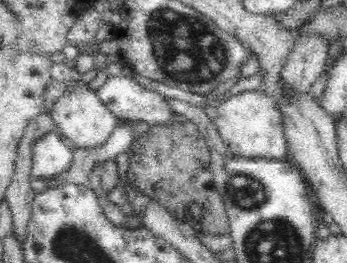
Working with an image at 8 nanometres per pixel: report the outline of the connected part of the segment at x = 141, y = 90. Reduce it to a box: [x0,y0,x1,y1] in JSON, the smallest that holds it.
[95,75,175,126]

